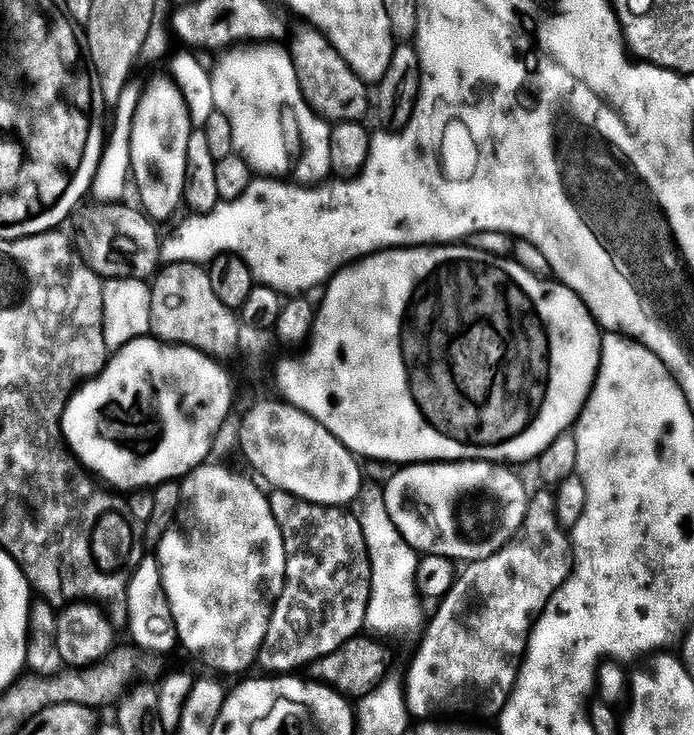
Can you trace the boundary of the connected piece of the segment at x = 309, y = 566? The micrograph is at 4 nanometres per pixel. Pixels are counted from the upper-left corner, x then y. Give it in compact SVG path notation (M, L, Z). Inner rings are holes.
M273 491L271 493L270 505L272 507L272 514L276 519L278 530L284 539L288 565L285 566L282 577L284 589L281 590L280 596L278 592L272 605L272 617L268 620L266 636L258 653L258 664L259 667L264 667L265 670L268 671L265 673L268 674L292 674L288 672L294 671L295 668L300 668L300 670L307 669L309 664L312 664L316 660L321 660L326 654L334 654L334 650L338 650L338 646L342 646L347 640L352 640L355 636L361 635L365 612L368 609L369 583L365 580L363 575L360 577L359 574L356 573L356 556L352 553L352 540L348 537L348 520L343 516L343 511L341 511L339 507L324 507L322 505L307 504L304 500L299 500L288 493L279 491Z

